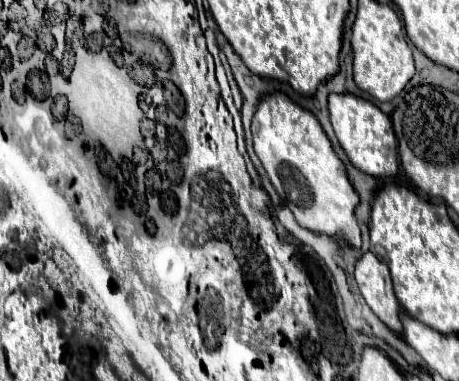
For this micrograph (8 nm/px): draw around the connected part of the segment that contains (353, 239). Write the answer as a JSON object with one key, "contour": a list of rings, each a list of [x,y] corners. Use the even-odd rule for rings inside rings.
{"contour":[[[274,92],[260,100],[252,130],[254,152],[262,160],[272,186],[282,202],[292,210],[298,224],[314,234],[334,238],[340,248],[360,248],[360,228],[354,216],[358,192],[350,184],[342,160],[334,152],[314,114],[292,102],[286,94]]]}

